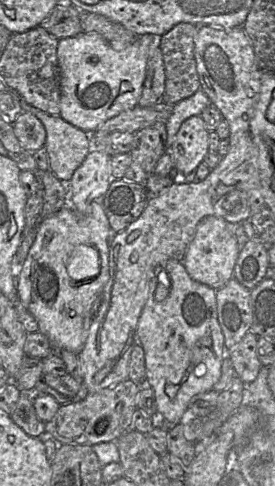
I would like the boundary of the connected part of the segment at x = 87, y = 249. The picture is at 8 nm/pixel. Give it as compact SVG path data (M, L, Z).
M78 245L72 251L67 263L67 272L76 282L88 282L100 273L100 255L96 248L90 245Z

